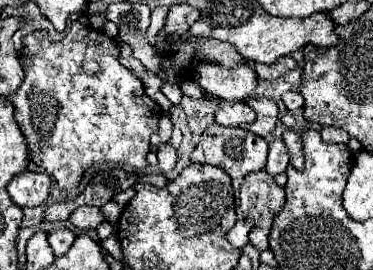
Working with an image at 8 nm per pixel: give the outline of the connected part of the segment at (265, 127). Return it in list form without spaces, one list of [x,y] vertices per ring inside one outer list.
[[[253,98],[247,100],[247,104],[257,112],[257,120],[253,124],[247,124],[245,130],[257,134],[257,136],[267,136],[275,130],[275,122],[277,122],[277,104],[273,100],[267,98]]]

